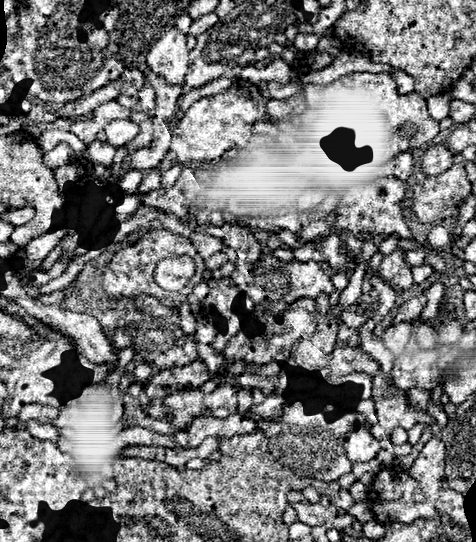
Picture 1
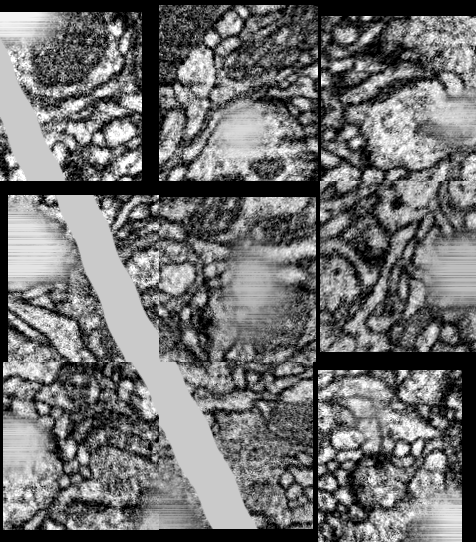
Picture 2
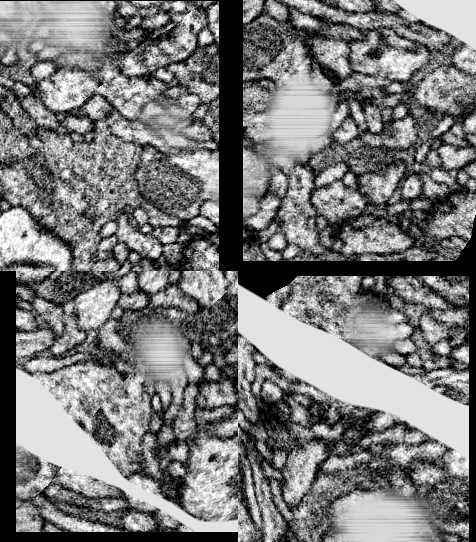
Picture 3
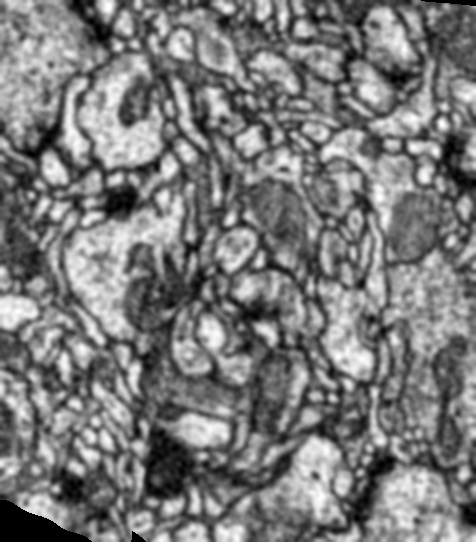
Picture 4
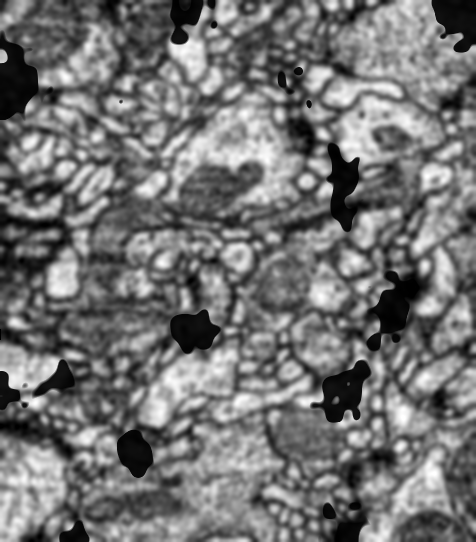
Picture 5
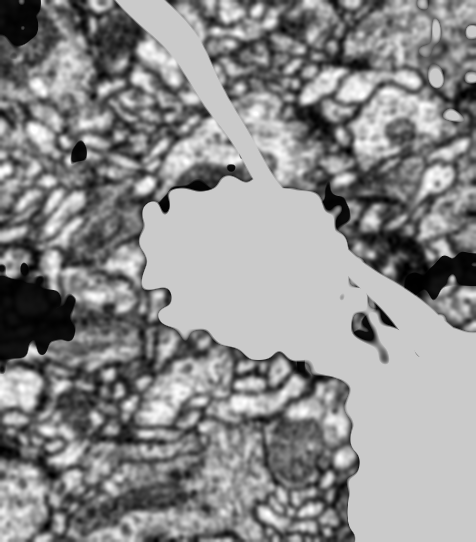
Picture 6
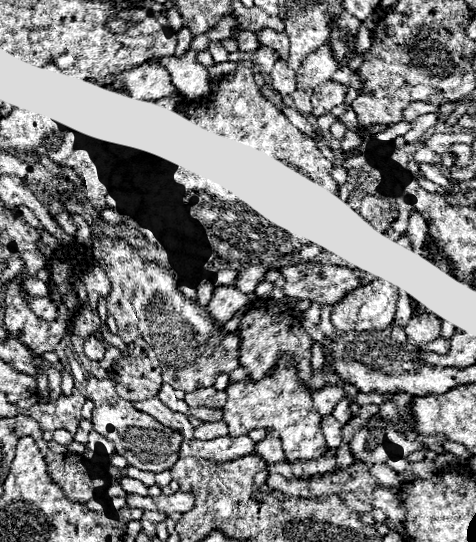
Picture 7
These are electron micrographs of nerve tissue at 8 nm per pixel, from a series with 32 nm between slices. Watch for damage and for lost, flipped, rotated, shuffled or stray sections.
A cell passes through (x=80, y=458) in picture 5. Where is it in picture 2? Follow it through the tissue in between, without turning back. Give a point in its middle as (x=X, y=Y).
(x=68, y=452)

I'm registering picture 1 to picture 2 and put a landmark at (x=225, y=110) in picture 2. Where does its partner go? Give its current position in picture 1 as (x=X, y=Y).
(x=198, y=93)

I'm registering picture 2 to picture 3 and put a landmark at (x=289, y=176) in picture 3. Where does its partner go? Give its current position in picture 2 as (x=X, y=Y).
(x=369, y=397)

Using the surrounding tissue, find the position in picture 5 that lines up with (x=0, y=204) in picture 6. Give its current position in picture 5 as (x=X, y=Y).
(x=30, y=175)

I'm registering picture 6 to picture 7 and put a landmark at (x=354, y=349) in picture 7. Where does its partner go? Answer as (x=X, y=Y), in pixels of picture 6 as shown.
(x=107, y=332)

